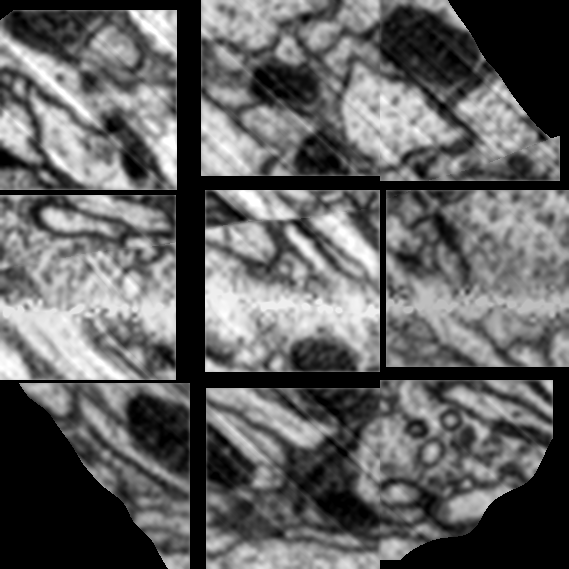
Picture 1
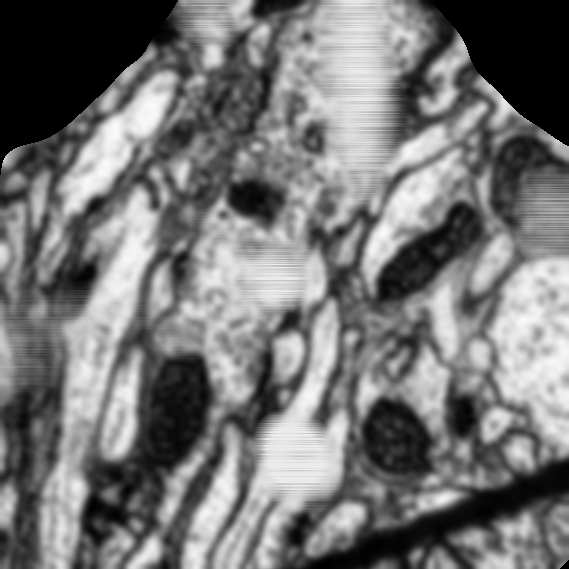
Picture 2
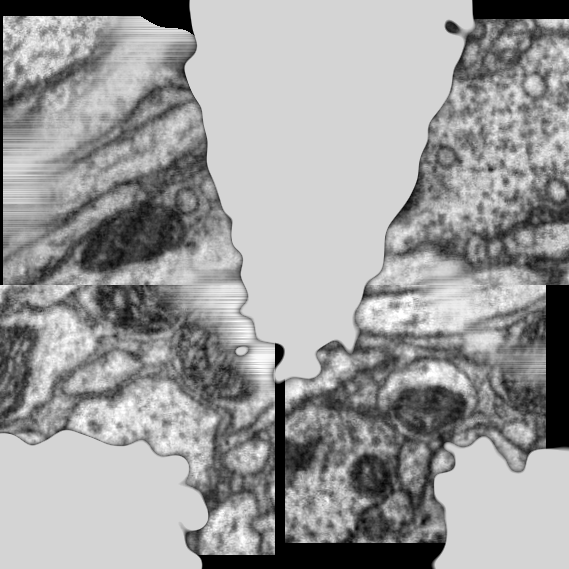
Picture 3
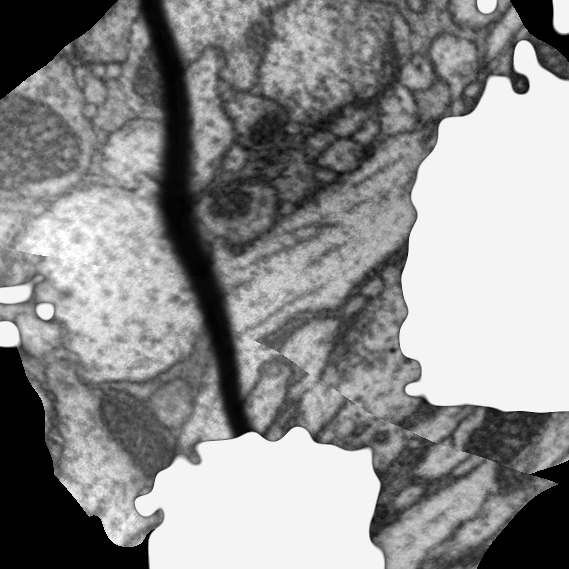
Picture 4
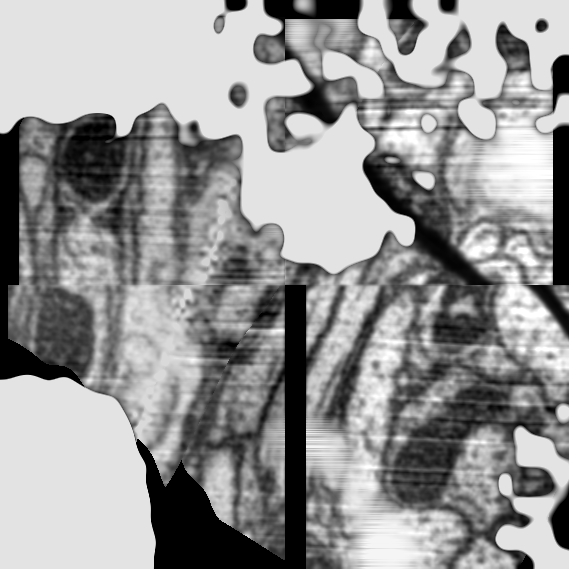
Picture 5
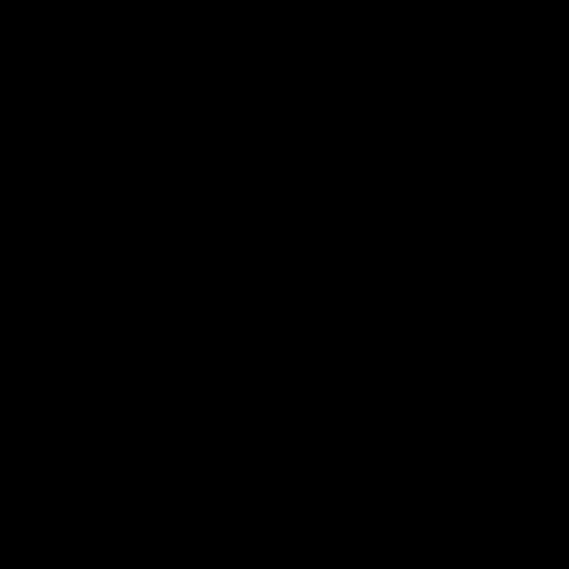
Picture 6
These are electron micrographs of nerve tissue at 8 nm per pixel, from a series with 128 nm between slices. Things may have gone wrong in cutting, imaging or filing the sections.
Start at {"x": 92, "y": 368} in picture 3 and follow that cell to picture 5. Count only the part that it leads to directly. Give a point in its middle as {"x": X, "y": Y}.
{"x": 463, "y": 149}

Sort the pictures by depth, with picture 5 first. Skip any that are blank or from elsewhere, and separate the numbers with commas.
5, 3, 2, 1, 4

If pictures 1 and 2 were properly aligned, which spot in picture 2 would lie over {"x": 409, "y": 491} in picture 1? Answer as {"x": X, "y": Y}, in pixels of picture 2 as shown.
{"x": 64, "y": 543}

